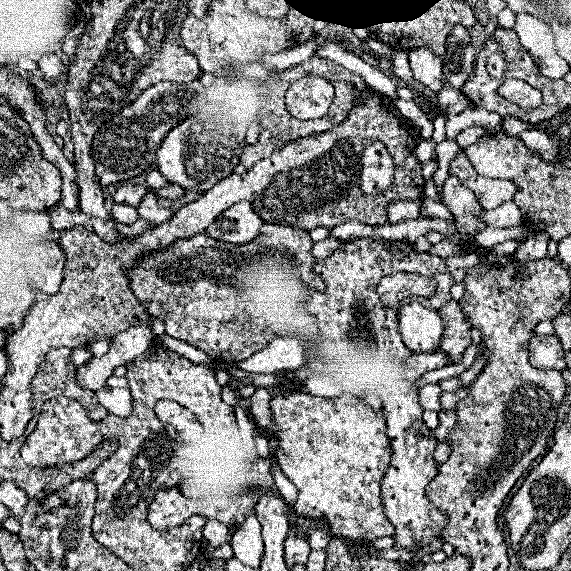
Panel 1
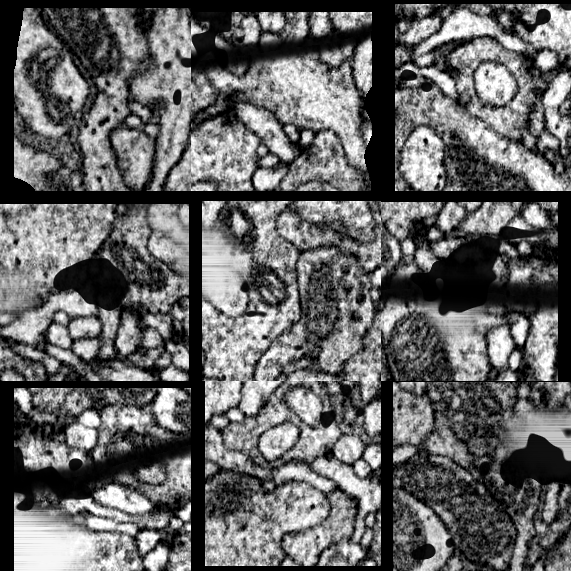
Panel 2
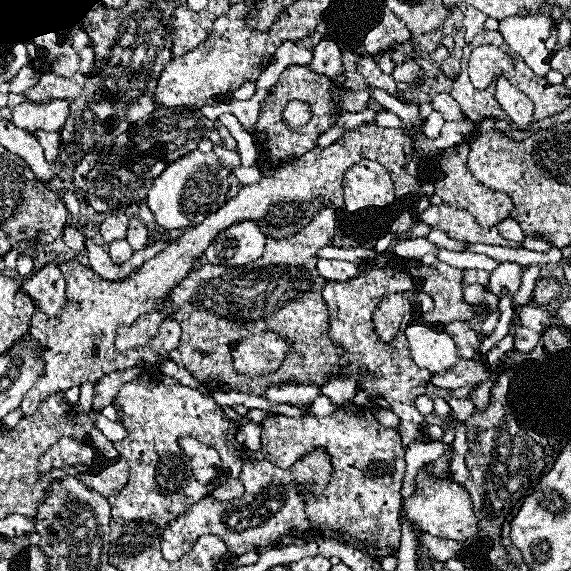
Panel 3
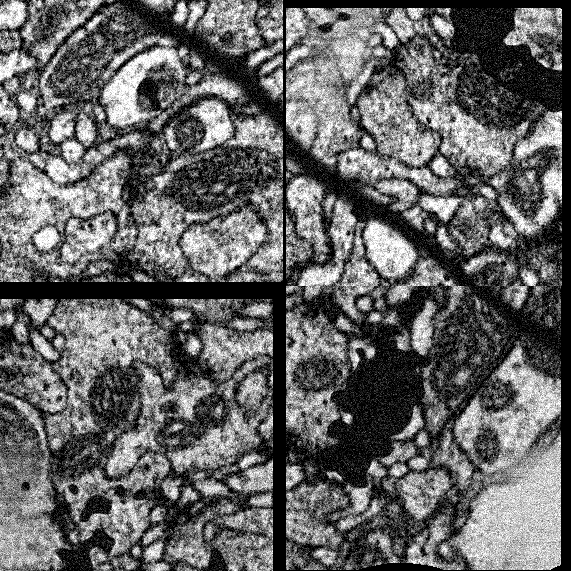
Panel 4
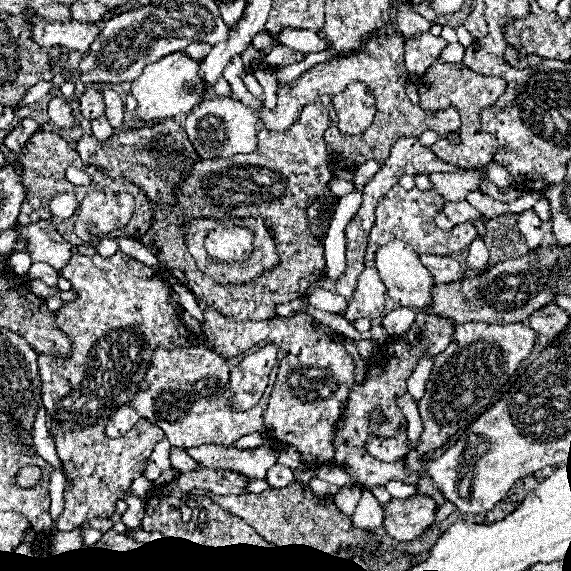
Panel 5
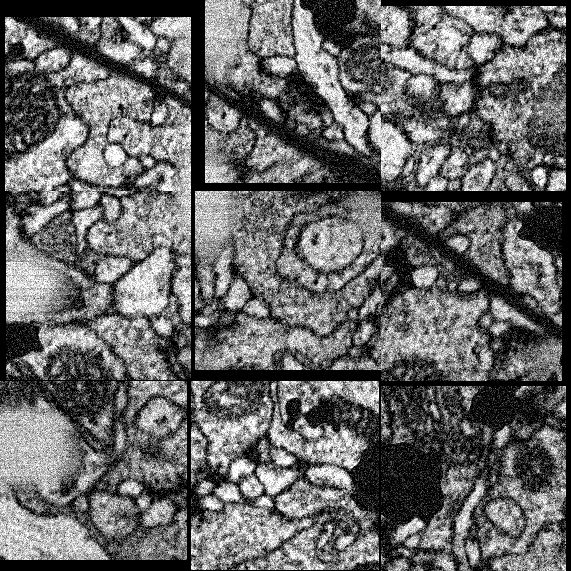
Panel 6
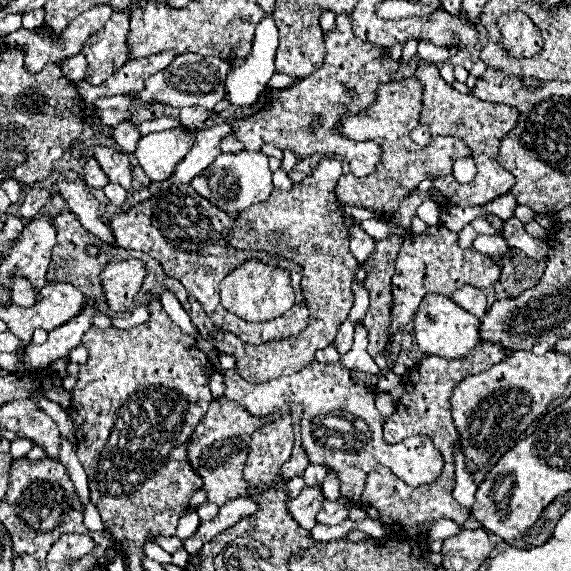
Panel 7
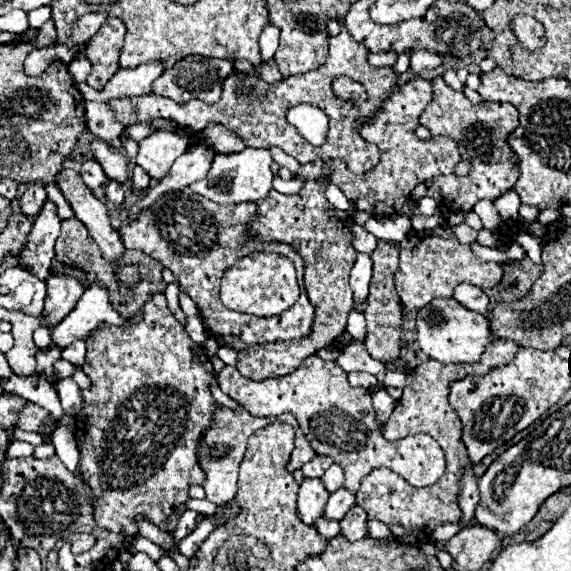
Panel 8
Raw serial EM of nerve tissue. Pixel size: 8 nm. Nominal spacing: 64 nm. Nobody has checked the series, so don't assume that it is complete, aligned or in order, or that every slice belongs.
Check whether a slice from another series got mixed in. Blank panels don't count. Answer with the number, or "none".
none

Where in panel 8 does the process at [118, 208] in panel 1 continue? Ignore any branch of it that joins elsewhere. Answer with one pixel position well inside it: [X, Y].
[116, 195]

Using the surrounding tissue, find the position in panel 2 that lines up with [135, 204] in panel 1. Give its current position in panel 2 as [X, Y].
[261, 31]

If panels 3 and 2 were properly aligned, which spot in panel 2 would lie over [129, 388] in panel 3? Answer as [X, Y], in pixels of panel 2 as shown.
[254, 131]

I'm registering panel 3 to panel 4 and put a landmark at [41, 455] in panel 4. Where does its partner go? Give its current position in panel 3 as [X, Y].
[102, 533]

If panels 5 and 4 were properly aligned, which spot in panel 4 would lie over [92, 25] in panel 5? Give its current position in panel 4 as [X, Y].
[49, 48]

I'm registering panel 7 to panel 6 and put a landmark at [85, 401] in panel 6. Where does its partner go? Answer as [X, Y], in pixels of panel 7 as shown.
[487, 442]

